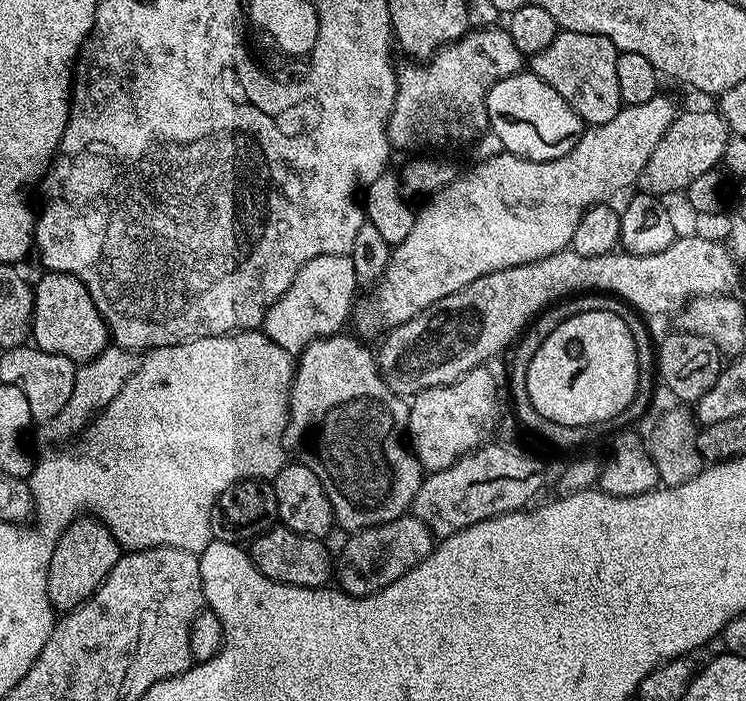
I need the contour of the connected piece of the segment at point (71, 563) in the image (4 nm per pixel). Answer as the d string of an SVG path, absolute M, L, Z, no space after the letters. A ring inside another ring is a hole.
M84 514L73 519L72 523L64 529L64 532L58 538L58 542L54 546L54 554L50 558L46 586L53 609L57 613L63 614L72 612L79 604L87 602L102 586L102 582L110 574L110 570L114 570L114 566L120 560L121 555L122 549L114 538L114 534L95 516Z

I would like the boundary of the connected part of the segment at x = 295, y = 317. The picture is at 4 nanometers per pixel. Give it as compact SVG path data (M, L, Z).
M351 255L319 256L310 258L302 270L290 282L290 290L270 306L262 325L264 335L269 336L282 350L299 354L310 342L323 336L335 336L344 323L349 323L358 299L358 285Z

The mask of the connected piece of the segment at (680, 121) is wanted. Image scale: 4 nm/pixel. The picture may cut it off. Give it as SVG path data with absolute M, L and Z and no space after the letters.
M681 111L662 136L662 142L654 146L654 154L646 162L638 181L645 193L661 198L672 193L683 193L706 170L717 167L724 160L724 151L728 149L730 133L728 124L719 111L684 112Z

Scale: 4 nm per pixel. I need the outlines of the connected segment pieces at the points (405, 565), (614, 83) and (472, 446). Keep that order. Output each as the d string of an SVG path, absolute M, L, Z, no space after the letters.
M411 514L399 516L397 520L391 520L373 528L361 528L353 531L349 536L352 537L345 542L340 556L338 552L338 559L334 564L334 576L337 581L340 579L339 591L347 592L350 596L369 596L375 592L381 592L383 588L390 586L390 582L398 582L402 574L414 570L414 566L418 566L425 560L434 547L434 537L430 529L417 516Z
M557 31L554 42L530 57L530 71L550 90L558 90L585 125L605 124L618 114L622 101L618 94L618 50L610 38L598 34Z
M488 366L471 368L453 384L427 388L411 397L406 440L425 473L441 472L481 447L495 420L496 380Z

